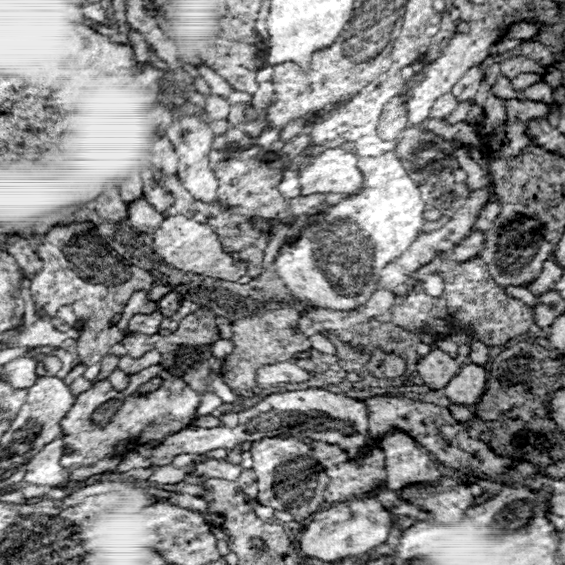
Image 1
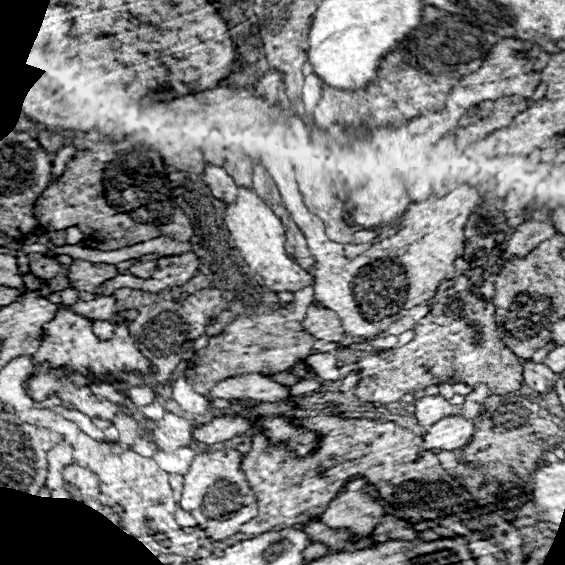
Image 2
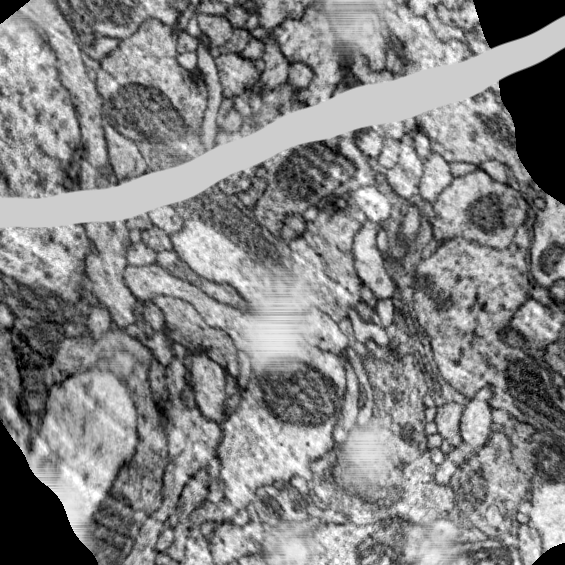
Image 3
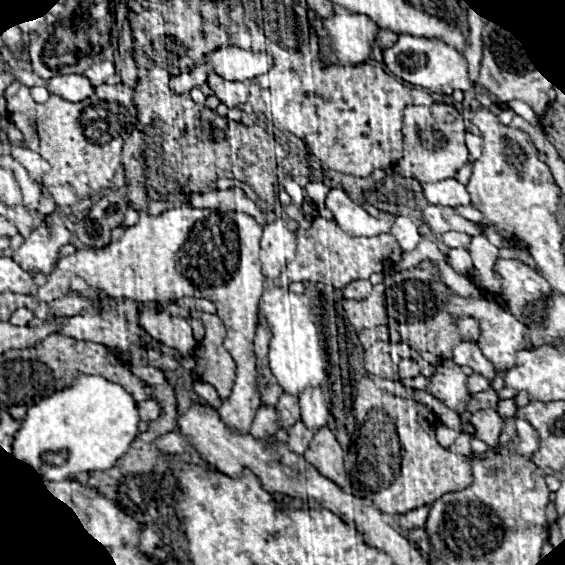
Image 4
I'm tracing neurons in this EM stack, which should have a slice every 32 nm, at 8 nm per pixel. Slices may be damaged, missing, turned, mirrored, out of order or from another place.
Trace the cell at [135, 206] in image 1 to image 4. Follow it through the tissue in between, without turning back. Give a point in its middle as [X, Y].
[314, 411]

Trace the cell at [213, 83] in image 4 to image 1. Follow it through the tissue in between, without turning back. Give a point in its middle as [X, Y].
[438, 368]

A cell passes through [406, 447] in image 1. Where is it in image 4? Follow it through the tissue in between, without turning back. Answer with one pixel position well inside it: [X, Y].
[353, 35]

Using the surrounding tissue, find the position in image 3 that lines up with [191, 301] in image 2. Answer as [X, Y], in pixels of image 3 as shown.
[268, 197]

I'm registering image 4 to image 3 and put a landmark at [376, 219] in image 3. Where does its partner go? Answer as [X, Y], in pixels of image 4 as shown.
[393, 225]

